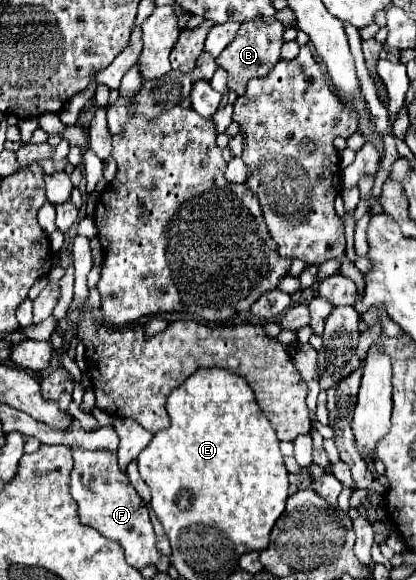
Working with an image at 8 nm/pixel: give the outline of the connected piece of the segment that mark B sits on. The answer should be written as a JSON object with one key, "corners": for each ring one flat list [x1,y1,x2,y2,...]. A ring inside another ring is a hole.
{"corners":[[258,18,240,26,236,38,218,56,218,66,228,72,228,88,238,96,244,94,248,80,266,76,274,64,280,60,280,50,284,44,284,26,276,18]]}

